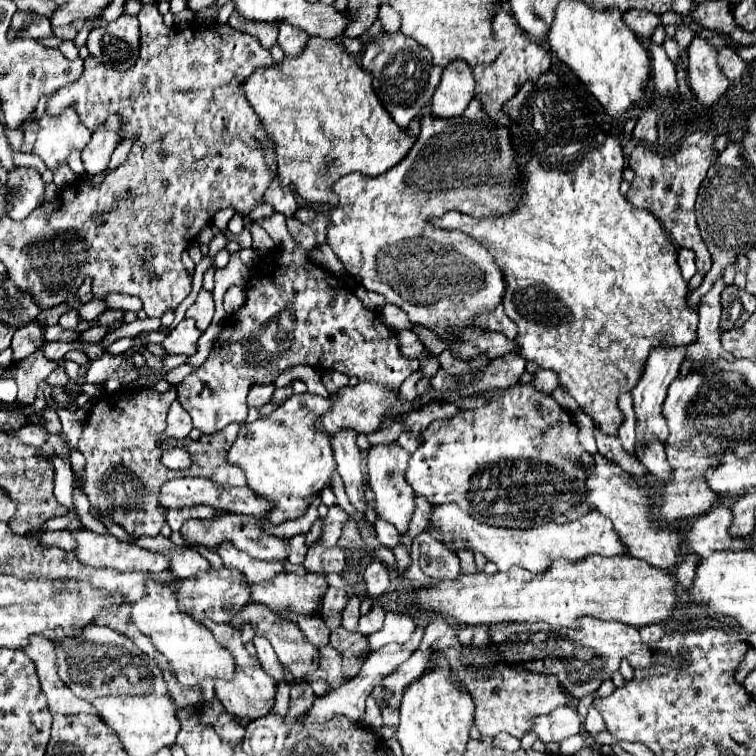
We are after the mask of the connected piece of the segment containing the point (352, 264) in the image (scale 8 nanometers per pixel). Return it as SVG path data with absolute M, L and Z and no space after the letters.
M472 100L470 106L466 108L466 112L462 116L456 116L456 118L436 118L436 116L426 112L422 116L422 132L420 132L416 144L412 146L408 156L398 166L394 166L392 170L388 170L386 174L376 176L376 178L364 176L360 172L352 172L352 174L340 178L334 184L334 192L338 194L340 204L328 212L328 216L332 218L332 226L328 228L328 244L334 250L334 254L342 260L342 264L344 264L348 274L352 274L366 290L386 296L386 300L390 304L398 306L402 312L408 314L412 324L418 324L418 326L424 326L424 328L432 330L442 340L456 338L464 328L474 324L476 316L494 310L502 302L502 296L504 296L504 290L506 290L504 274L502 274L500 266L496 266L496 262L492 262L492 258L488 258L488 250L484 250L484 246L480 246L480 242L476 242L472 236L468 236L464 232L450 232L450 230L434 228L430 224L430 218L432 216L444 216L444 212L450 212L450 210L470 214L470 216L476 216L476 218L488 218L488 214L508 214L508 210L512 210L512 206L508 206L508 198L516 196L514 178L516 178L516 154L512 154L510 130L500 126L500 124L496 124L496 122L492 122L492 118L488 118L488 114L482 110L478 100Z

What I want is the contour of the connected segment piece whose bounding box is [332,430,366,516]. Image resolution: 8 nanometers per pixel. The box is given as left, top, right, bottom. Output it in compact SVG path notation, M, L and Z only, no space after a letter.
M340 432L332 436L334 458L338 464L338 474L342 476L346 494L356 508L358 514L366 516L366 500L362 488L362 472L360 472L360 450L356 446L356 432Z

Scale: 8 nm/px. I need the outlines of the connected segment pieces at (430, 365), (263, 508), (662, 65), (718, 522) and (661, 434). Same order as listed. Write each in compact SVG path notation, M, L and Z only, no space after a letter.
M421 358L420 359L420 367L419 371L426 376L433 376L436 374L436 372L440 369L440 363L436 358Z
M174 478L172 482L166 482L160 488L158 502L164 508L190 508L196 504L206 504L206 506L212 506L216 510L226 510L226 512L234 512L234 514L250 514L250 516L260 518L260 520L264 518L264 514L268 514L268 510L272 510L270 503L266 499L252 494L252 490L248 490L248 486L232 488L232 486L216 484L216 482L206 480L206 478Z
M648 40L650 48L652 48L652 76L654 76L654 90L660 96L666 94L674 94L678 90L676 78L674 78L674 64L668 60L666 52L662 50L662 46L654 44L652 40Z
M726 506L712 508L704 516L698 516L686 536L688 548L702 558L722 550L746 550L746 538L734 538L728 534L732 518L732 510Z
M658 346L652 350L648 362L646 362L646 370L644 376L640 378L640 382L636 384L636 388L632 390L632 398L634 398L634 414L636 414L636 446L644 448L652 442L666 442L668 438L668 426L664 422L662 416L662 402L666 398L666 390L670 386L670 382L678 376L680 364L684 362L686 356L686 346Z

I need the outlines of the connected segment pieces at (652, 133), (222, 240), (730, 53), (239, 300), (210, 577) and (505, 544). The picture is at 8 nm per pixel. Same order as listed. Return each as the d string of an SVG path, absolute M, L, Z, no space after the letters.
M648 109L640 116L633 131L633 138L647 145L654 144L658 136L656 112L652 109Z
M216 234L214 236L214 240L210 242L210 260L212 260L212 266L214 266L214 258L216 258L216 254L220 252L220 250L226 250L226 244L228 244L230 240L224 236L224 234Z
M720 48L718 58L720 58L720 70L724 70L724 76L730 82L740 80L742 74L748 72L748 64L732 48Z
M242 286L228 288L228 292L224 294L224 310L228 314L234 314L244 304L244 298L246 298L246 288Z
M220 568L220 570L210 570L210 572L200 572L194 578L186 578L180 580L176 586L172 586L172 590L178 596L178 602L182 606L186 606L192 614L192 618L196 618L198 622L202 620L212 620L218 624L230 624L232 618L248 604L252 602L252 596L248 594L248 582L244 580L244 574L240 570L228 570L228 568Z
M444 504L434 506L430 512L430 522L438 526L448 540L448 546L452 546L454 552L462 544L468 548L474 548L482 552L490 562L498 566L500 572L510 570L512 566L520 566L528 572L544 572L556 558L564 558L570 562L578 562L580 558L588 558L592 554L602 556L618 556L624 554L624 544L620 538L616 538L616 532L612 530L612 522L600 512L592 512L588 516L582 516L580 520L566 522L566 524L554 524L548 522L546 526L534 526L530 530L508 530L508 528L492 528L486 524L476 522L468 514L464 514L456 504Z

